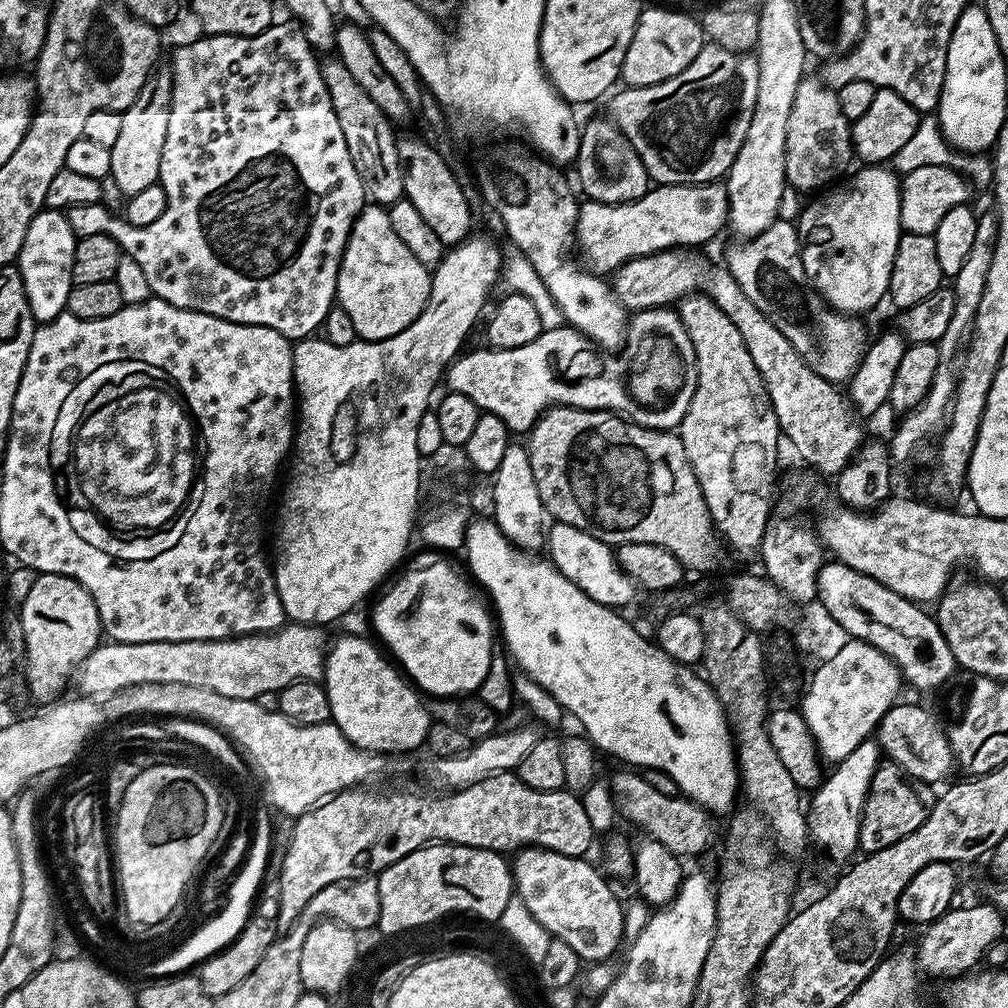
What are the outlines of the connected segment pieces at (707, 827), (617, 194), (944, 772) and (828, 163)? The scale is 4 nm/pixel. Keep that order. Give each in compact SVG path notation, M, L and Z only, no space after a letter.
M624 770L628 772L616 772L610 777L613 802L616 811L624 816L636 828L641 828L641 833L653 840L662 842L666 850L670 850L676 856L700 856L716 840L716 824L713 813L696 804L683 794L671 796L662 794L655 784L648 781L647 775L636 770Z
M611 119L592 120L583 125L580 134L580 149L574 161L576 176L580 179L579 191L589 200L621 204L637 200L650 187L648 172L642 166L634 146L616 129Z
M894 704L880 720L876 731L876 741L885 757L899 765L912 779L927 784L935 784L944 779L955 767L952 748L945 729L924 708L916 704Z
M805 78L800 81L794 94L794 106L790 110L790 122L786 126L786 174L785 181L792 184L800 192L812 192L823 184L831 182L835 176L843 177L849 171L848 163L854 160L852 151L852 125L842 114L842 106L838 106L835 91L824 83L823 79Z

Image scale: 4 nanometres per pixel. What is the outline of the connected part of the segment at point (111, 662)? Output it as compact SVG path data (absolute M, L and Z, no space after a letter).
M295 622L285 623L284 627L276 629L274 632L257 632L255 636L233 636L226 640L207 640L206 642L134 642L133 644L118 644L115 642L101 643L95 650L81 662L78 669L78 680L80 676L80 692L79 695L84 698L107 698L109 696L116 695L117 692L125 692L127 688L133 688L134 686L142 686L143 684L177 684L178 686L202 686L206 690L218 690L218 694L226 694L226 698L246 698L247 700L256 700L258 694L265 693L267 691L274 691L277 694L280 693L286 686L290 686L290 682L295 680L319 680L323 681L324 678L324 662L326 659L326 640L324 644L324 632L323 627L315 624L298 624Z

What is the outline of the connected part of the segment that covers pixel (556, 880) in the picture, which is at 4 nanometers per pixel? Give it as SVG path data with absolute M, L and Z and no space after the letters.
M529 846L521 848L511 857L510 867L514 877L514 892L515 895L524 903L526 910L530 910L530 914L534 914L534 918L542 927L547 930L549 937L561 940L562 942L570 942L570 946L574 949L574 954L580 956L581 961L584 962L608 962L613 958L612 955L620 948L620 940L625 939L624 934L624 904L622 900L612 893L612 888L607 884L609 881L606 879L605 873L601 871L599 867L596 868L592 864L587 864L587 859L578 856L567 856L566 854L558 854L554 850L546 850L545 848L537 848L535 846Z

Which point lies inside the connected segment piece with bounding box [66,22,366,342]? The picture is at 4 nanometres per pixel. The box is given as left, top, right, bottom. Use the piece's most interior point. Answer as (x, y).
(261, 193)

